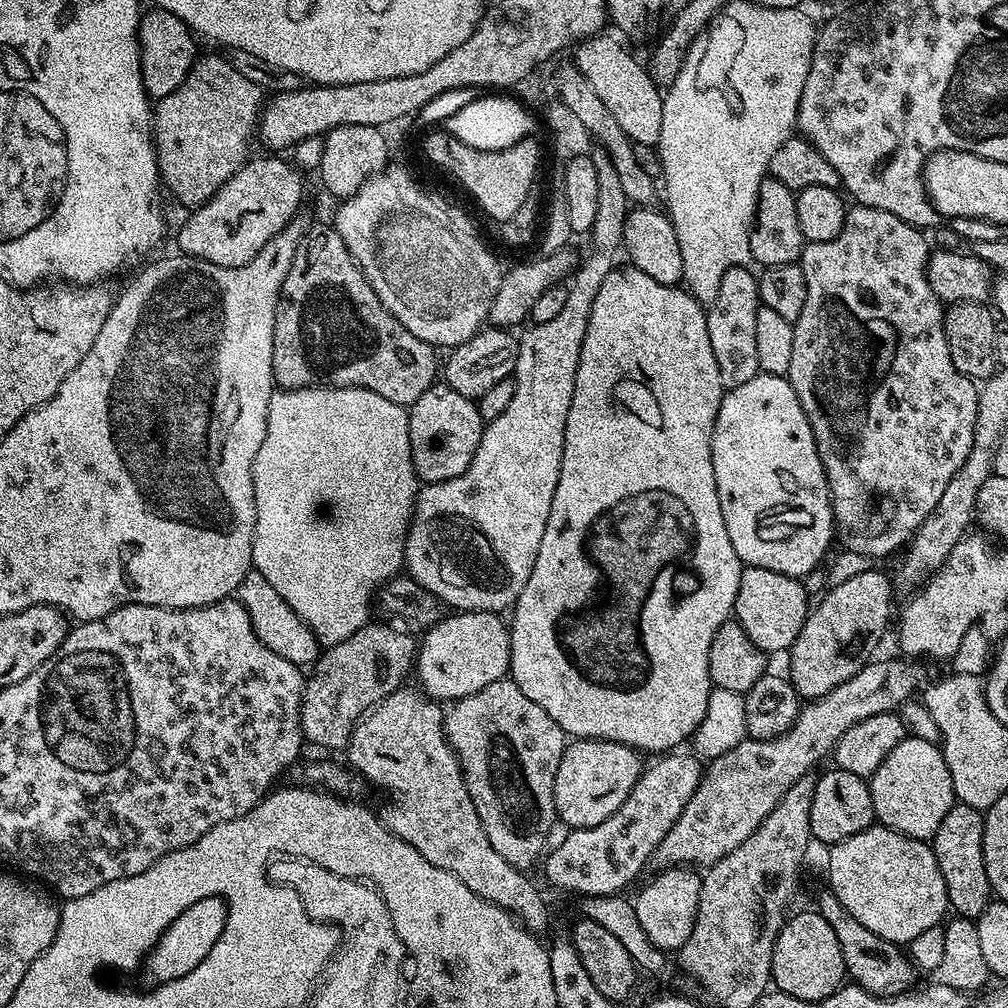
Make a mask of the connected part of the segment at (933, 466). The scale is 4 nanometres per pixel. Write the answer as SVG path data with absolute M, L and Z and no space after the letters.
M856 204L845 211L844 225L838 238L813 244L805 243L804 253L798 261L806 274L806 306L802 306L802 314L792 325L794 350L786 378L791 382L794 394L798 394L798 402L814 434L816 449L828 479L828 491L832 494L835 535L839 543L841 540L845 544L844 548L849 553L857 552L860 556L888 556L896 551L899 553L915 536L922 522L926 522L930 510L938 506L938 498L942 498L946 486L950 486L950 480L954 478L954 474L958 474L974 446L980 388L977 381L971 380L962 370L958 370L958 366L954 366L944 329L946 308L928 281L930 247L928 248L927 238L920 232L923 231L917 225L907 224L905 220L886 210Z

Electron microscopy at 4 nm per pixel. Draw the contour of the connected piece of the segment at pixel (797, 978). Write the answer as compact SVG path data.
M816 910L800 912L797 916L789 915L774 942L771 983L787 996L799 1000L825 1000L845 980L842 946L830 922L826 922L826 918L822 918Z

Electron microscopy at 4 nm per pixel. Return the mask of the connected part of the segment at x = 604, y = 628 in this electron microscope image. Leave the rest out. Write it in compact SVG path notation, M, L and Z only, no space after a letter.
M631 266L613 267L590 310L590 326L586 326L586 338L578 358L574 398L570 402L570 414L566 414L562 470L558 474L554 502L550 502L546 534L542 534L534 570L530 570L530 578L516 599L516 613L510 625L510 679L530 702L542 706L569 737L618 742L641 754L668 754L679 749L687 736L688 739L695 737L696 727L706 718L706 706L714 687L710 678L710 646L720 627L733 615L745 569L734 550L734 542L730 542L730 534L726 534L722 506L718 506L718 486L714 482L712 431L725 391L714 349L710 347L705 305L698 303L683 287L654 282L654 278L642 274L642 270Z

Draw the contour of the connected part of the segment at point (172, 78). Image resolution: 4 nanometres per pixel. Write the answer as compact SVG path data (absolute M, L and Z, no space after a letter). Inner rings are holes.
M155 6L149 8L149 12L147 9L140 18L140 73L144 79L145 92L153 101L158 101L176 90L192 69L192 65L196 63L197 37L191 28L184 25L182 18Z

